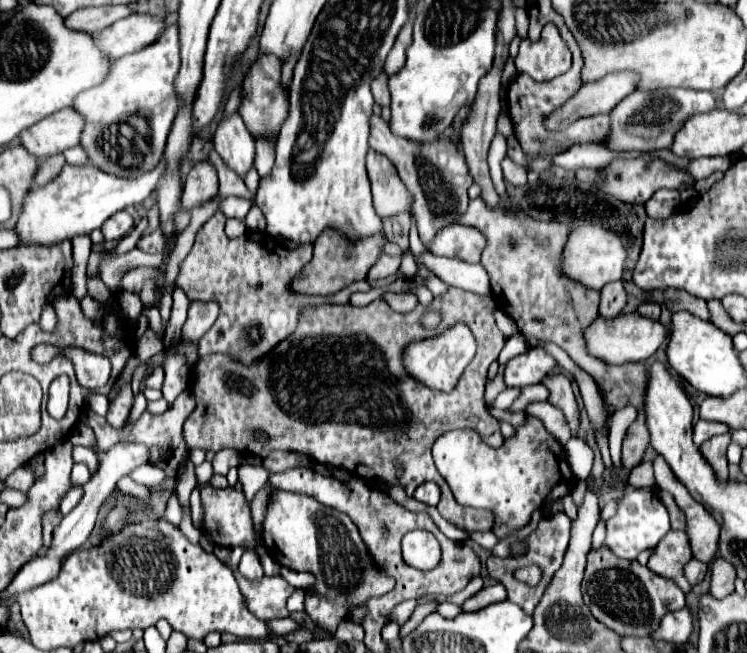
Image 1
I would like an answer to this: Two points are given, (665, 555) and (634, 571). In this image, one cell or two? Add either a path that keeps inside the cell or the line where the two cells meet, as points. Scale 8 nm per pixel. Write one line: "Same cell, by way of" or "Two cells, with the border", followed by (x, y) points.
Two cells, with the border (647, 566), (649, 569), (652, 569), (652, 572), (674, 580), (678, 587), (686, 593)

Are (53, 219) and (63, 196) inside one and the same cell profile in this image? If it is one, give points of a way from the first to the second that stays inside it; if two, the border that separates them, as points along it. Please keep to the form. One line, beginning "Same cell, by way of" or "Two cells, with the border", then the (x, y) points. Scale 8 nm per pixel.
Same cell, by way of (56, 207)

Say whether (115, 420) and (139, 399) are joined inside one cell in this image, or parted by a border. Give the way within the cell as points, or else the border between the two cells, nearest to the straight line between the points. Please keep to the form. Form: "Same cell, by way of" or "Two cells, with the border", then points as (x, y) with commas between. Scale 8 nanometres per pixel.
Two cells, with the border (126, 426), (126, 421), (129, 418), (129, 409), (132, 409), (133, 406), (133, 395)

